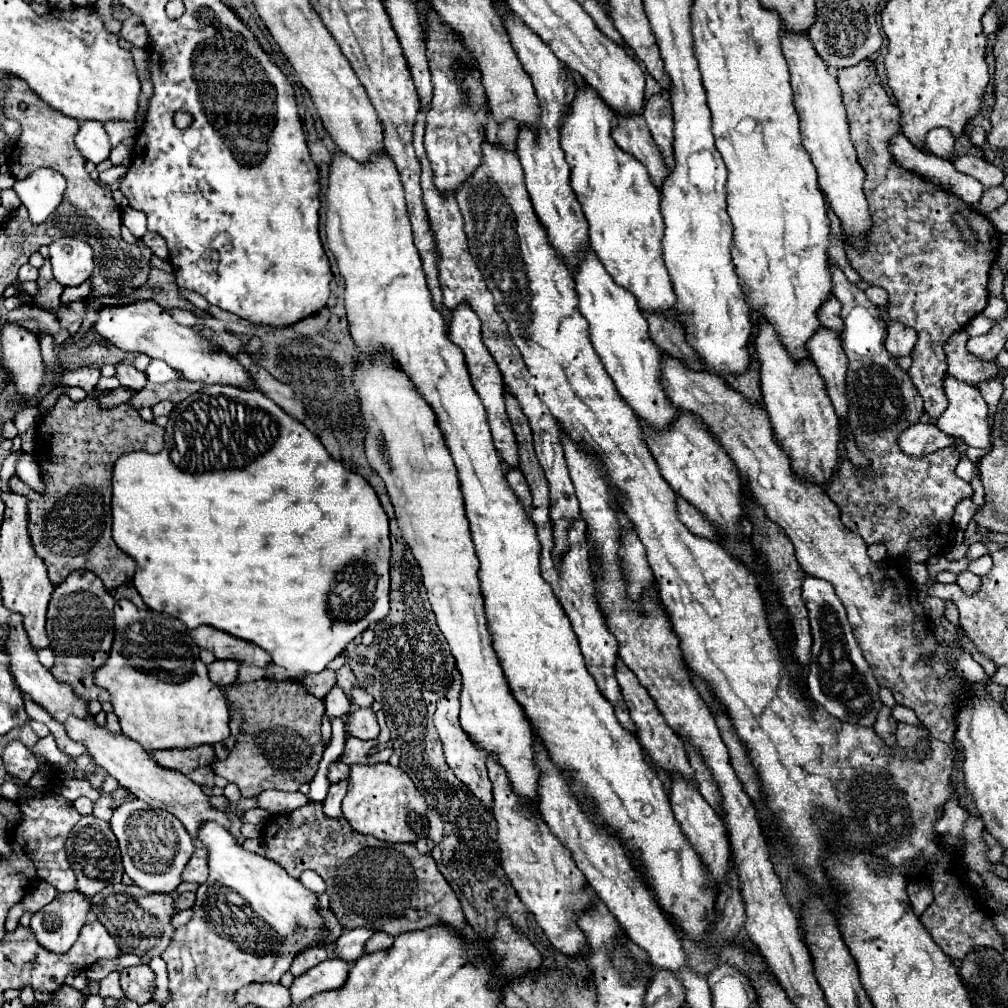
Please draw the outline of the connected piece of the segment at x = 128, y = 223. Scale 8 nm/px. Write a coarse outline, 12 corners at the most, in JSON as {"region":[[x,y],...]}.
{"region":[[122,210],[122,224],[138,238],[146,234],[146,216]]}

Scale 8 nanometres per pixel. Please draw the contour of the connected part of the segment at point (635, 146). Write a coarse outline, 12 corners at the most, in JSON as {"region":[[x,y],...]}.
{"region":[[644,118],[620,120],[612,136],[646,166],[660,190],[670,170]]}

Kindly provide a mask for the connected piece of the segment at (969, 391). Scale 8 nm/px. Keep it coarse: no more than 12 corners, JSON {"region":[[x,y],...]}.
{"region":[[946,374],[948,408],[936,426],[966,446],[990,448],[980,390]]}

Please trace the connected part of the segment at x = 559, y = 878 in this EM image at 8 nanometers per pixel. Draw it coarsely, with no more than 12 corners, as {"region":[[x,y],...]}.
{"region":[[494,754],[502,868],[550,944],[588,958],[592,896],[570,850]]}

